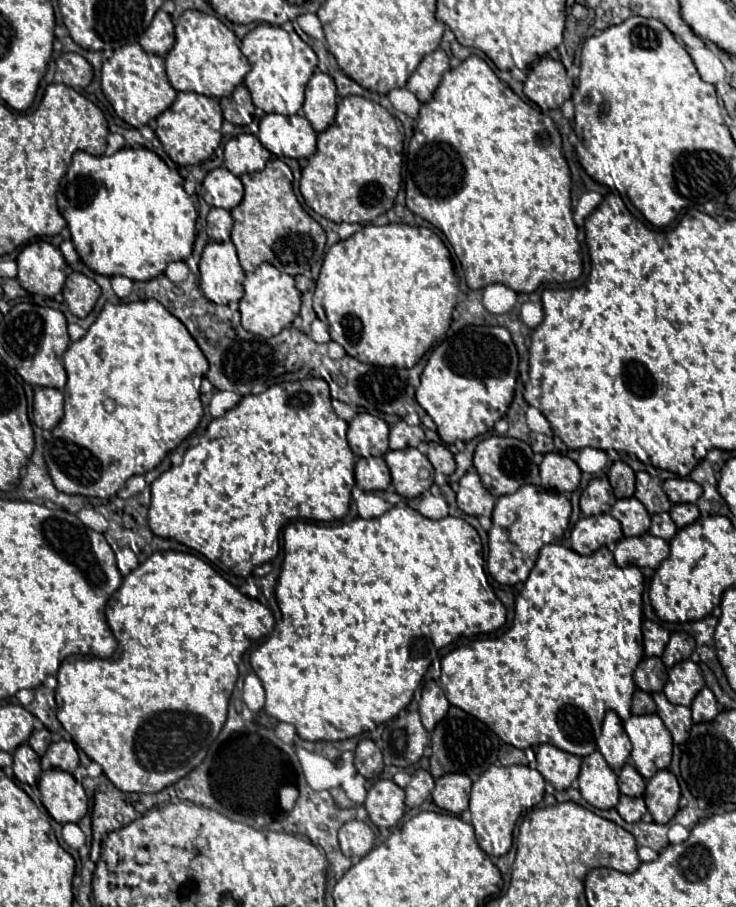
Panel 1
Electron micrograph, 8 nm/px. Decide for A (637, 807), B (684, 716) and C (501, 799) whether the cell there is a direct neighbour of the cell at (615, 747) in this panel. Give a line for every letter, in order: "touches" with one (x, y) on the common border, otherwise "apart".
A: apart
B: apart
C: apart

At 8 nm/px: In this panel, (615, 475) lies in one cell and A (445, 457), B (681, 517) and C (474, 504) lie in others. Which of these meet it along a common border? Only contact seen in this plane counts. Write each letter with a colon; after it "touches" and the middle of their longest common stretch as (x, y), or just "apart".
A: apart
B: apart
C: apart

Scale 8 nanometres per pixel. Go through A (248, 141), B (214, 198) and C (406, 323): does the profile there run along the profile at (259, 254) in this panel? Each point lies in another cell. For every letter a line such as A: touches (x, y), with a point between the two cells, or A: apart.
A: touches (257, 170)
B: touches (243, 194)
C: touches (323, 258)

